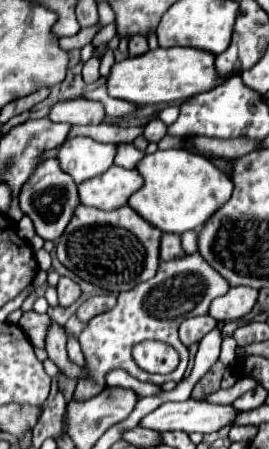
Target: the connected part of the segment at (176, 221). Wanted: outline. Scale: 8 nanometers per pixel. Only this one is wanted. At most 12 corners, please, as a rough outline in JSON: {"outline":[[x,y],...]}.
{"outline":[[186,149],[144,155],[128,205],[182,235],[230,199],[230,177]]}

